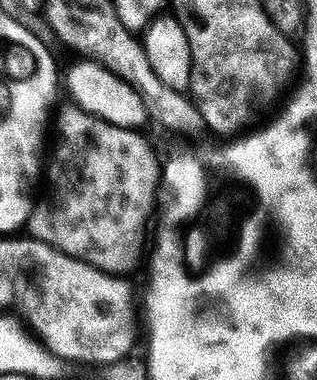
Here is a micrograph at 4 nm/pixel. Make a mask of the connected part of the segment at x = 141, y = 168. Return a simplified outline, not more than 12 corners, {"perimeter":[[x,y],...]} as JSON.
{"perimeter":[[65,104],[27,230],[122,275],[156,201],[143,132]]}

